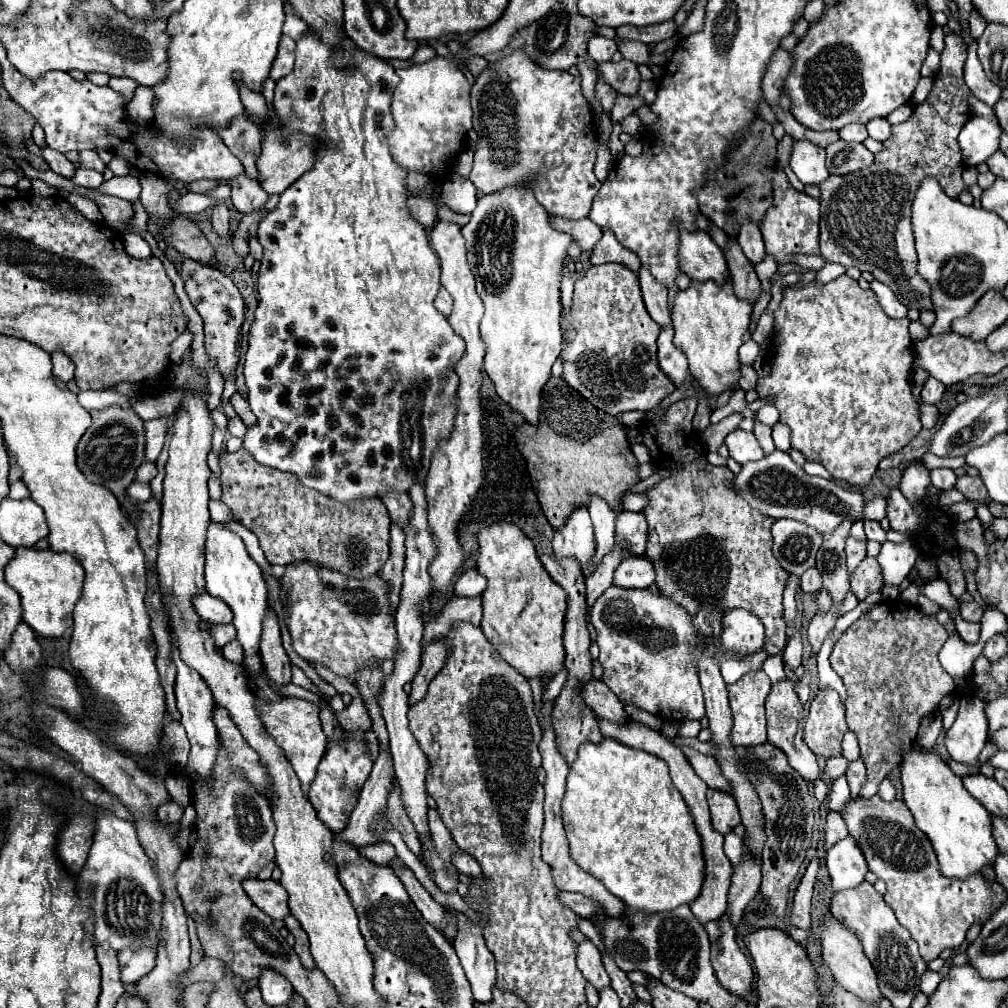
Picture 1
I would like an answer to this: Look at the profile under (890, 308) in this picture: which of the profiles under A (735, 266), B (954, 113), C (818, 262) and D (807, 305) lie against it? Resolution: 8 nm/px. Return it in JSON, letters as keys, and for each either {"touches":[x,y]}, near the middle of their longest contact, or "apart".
{"A":"apart","B":{"touches":[893,292]},"C":"apart","D":{"touches":[882,307]}}

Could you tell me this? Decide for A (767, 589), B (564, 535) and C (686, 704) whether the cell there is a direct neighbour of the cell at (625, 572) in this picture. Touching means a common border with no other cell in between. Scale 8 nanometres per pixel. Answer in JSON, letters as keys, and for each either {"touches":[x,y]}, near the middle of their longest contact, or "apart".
{"A":{"touches":[654,568]},"B":"apart","C":{"touches":[632,587]}}

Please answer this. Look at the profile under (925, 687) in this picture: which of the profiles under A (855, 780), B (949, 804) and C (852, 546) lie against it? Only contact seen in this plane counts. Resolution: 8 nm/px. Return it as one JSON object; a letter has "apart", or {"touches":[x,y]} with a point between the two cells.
{"A":{"touches":[865,772]},"B":{"touches":[901,752]},"C":"apart"}

